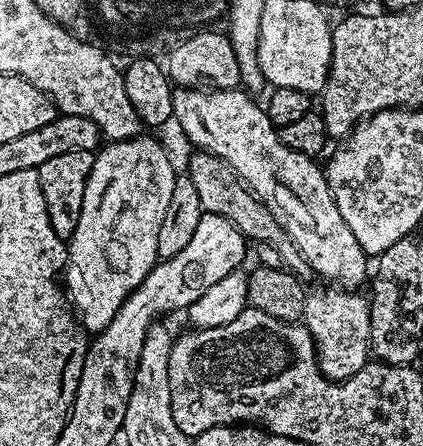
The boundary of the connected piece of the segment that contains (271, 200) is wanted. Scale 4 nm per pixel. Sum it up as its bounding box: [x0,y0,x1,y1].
[173,87,369,290]

